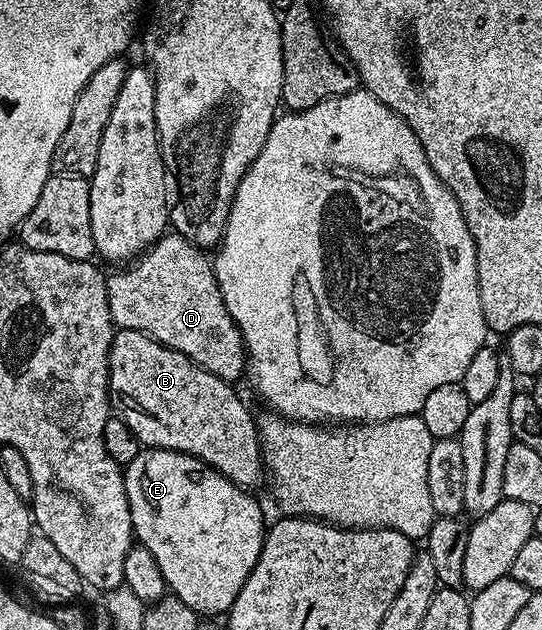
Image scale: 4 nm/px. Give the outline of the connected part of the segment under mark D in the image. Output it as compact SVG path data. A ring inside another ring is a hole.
M165 233L126 269L112 270L115 272L107 275L111 322L116 328L145 333L153 337L153 341L177 353L185 353L185 357L217 377L228 381L242 380L245 375L245 348L239 338L239 328L229 317L229 309L225 309L223 304L212 260L203 255L206 255L204 248L195 246L185 236Z

